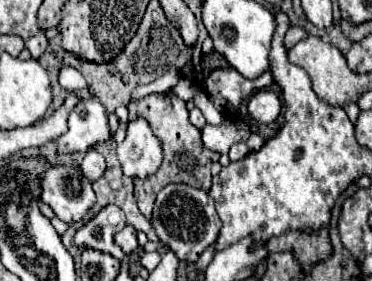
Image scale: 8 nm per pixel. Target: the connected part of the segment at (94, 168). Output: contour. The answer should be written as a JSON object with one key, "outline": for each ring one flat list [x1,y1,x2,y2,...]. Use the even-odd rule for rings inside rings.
{"outline":[[89,150,89,152,85,154,83,162,81,162,81,170,83,170,83,174,85,174,91,182,95,182,95,180,99,180,99,178,103,176,103,172,105,172,105,158,103,158,99,152]]}

